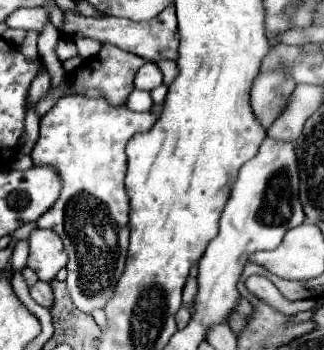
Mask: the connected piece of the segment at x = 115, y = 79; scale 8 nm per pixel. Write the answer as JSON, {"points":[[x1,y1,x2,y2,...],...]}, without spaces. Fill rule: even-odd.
{"points":[[103,44,103,48,99,50,97,56,85,60,85,64,81,64,73,74,71,74,71,92,81,90,81,88,99,88,105,92,107,102,111,106,119,106,127,100,127,96,133,92,133,78,137,74,137,70,145,64,143,58,139,58,137,54,131,52,123,52,117,46,111,44]]}

